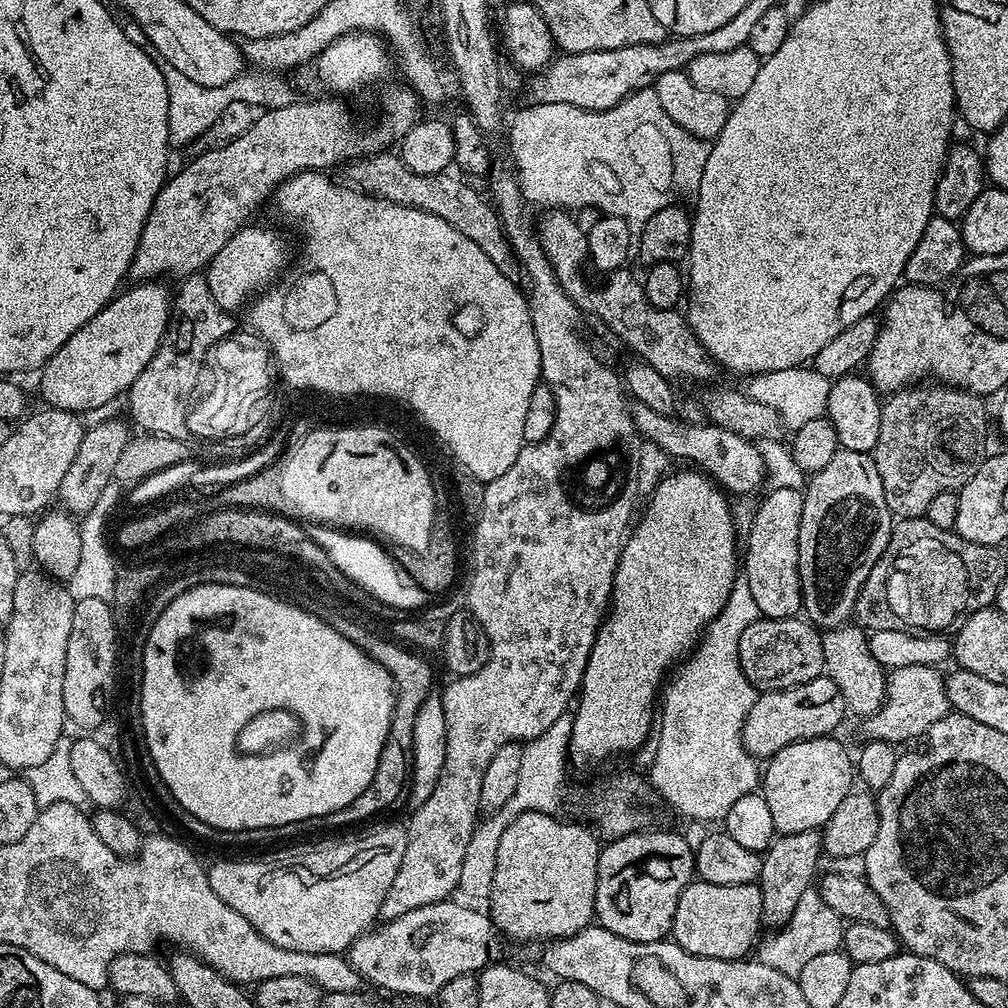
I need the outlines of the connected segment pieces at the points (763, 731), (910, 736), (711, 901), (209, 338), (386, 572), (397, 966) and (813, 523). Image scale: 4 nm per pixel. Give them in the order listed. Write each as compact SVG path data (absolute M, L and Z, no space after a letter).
M821 674L802 686L783 688L777 692L760 692L742 730L746 750L757 758L771 758L786 746L819 736L832 736L846 717L844 699L836 683Z
M927 664L926 666L902 666L893 668L887 673L885 702L874 715L863 721L865 737L871 740L884 740L888 744L901 746L907 740L916 740L927 737L930 726L948 715L950 705L945 677L940 676L939 667Z
M696 878L682 890L678 910L670 933L682 950L702 958L742 960L757 947L762 932L762 894L759 883L742 886L718 886L714 882Z
M203 271L183 277L179 284L180 289L170 300L166 334L154 358L146 362L146 370L142 370L142 374L138 374L138 378L134 378L128 387L126 401L128 412L132 415L131 423L136 423L141 433L184 438L188 436L188 410L202 384L206 354L219 340L233 335L234 316L231 312L224 312L222 306L214 302Z
M313 523L311 527L307 529L308 536L326 553L328 564L336 567L333 569L361 593L369 592L378 603L388 608L420 608L430 600L429 593L424 592L422 586L418 586L418 582L414 582L414 578L410 578L405 568L401 568L389 553L387 556L375 539L318 523Z
M449 898L447 900L439 900L438 902L434 902L430 906L418 906L414 910L410 910L398 918L394 918L393 920L373 927L371 930L365 932L364 935L359 936L359 938L354 941L350 947L348 947L346 953L348 961L352 963L354 970L358 970L358 974L361 978L367 981L367 983L369 980L370 983L374 984L378 988L381 988L381 990L384 992L393 992L393 994L396 996L432 996L432 998L439 997L442 986L446 986L446 982L451 982L453 978L458 978L459 976L471 976L486 968L489 961L493 959L492 952L498 951L500 948L500 943L502 943L501 937L496 931L496 925L492 923L491 915L484 913L483 916L483 914L480 913L478 909L467 908L466 905L455 904L454 901L455 899Z
M841 448L834 454L834 458L830 458L827 466L822 466L820 472L811 473L808 488L803 489L804 505L802 506L802 526L798 536L798 562L800 566L800 592L804 595L804 603L802 612L811 623L815 624L821 630L830 628L845 627L853 619L856 611L856 603L860 597L860 592L864 588L866 578L870 578L870 570L874 570L874 566L878 562L878 558L882 558L882 554L886 550L886 546L890 542L890 534L894 517L892 511L886 506L886 490L882 490L882 477L878 475L878 466L875 459L867 452L859 452L858 450L846 450Z

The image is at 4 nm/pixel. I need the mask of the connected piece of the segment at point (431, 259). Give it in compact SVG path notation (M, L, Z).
M324 170L299 172L282 181L276 189L276 208L282 219L289 220L300 231L304 239L300 248L304 253L297 258L296 265L294 260L282 278L263 289L247 305L247 327L268 345L279 374L287 376L292 384L308 384L308 388L321 388L327 392L396 392L396 396L403 400L412 400L412 404L416 404L416 408L420 408L420 412L432 420L433 430L440 432L440 437L448 440L451 448L455 448L454 458L474 479L487 482L498 478L498 474L506 474L525 445L522 425L526 423L526 406L530 406L530 394L534 394L534 386L542 380L538 338L534 338L527 295L521 289L520 292L516 289L517 281L504 277L502 270L498 270L498 266L486 258L486 253L475 242L470 242L466 234L454 230L450 222L438 218L438 214L426 214L417 208L370 196L343 183L335 184L328 176L331 175Z

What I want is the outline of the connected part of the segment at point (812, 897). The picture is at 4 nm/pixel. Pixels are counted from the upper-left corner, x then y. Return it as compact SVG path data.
M810 890L802 894L802 898L798 898L798 906L783 928L775 929L768 937L765 935L759 941L758 959L766 966L774 966L774 970L782 970L782 974L799 977L806 962L811 962L817 954L837 951L843 945L845 927L845 921L841 920L838 914L834 914L830 906L826 906L819 891Z

